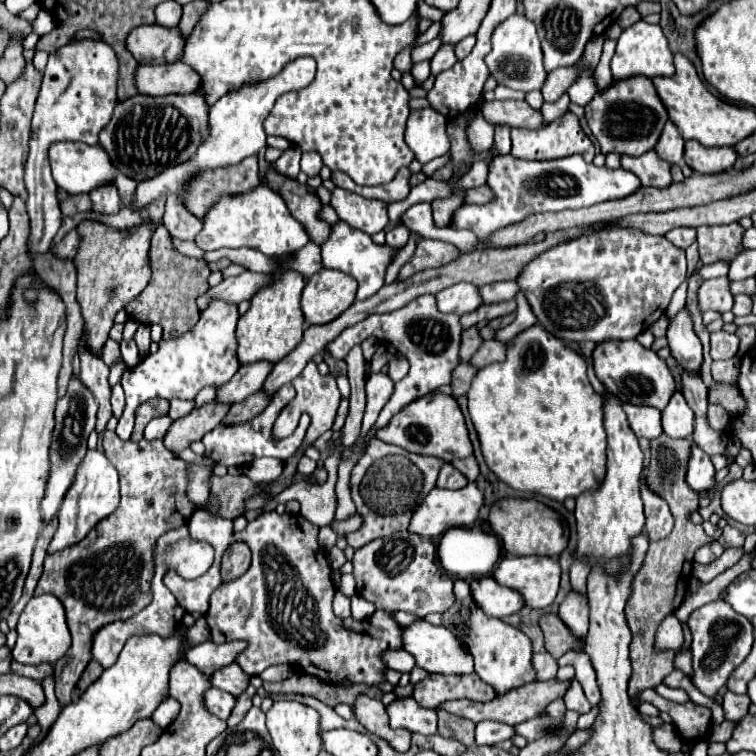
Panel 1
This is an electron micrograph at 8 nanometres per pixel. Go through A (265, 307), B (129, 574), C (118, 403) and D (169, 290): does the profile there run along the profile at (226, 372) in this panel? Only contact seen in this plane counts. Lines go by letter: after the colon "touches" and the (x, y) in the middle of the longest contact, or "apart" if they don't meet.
A: touches (237, 341)
B: touches (120, 437)
C: touches (125, 399)
D: touches (184, 331)

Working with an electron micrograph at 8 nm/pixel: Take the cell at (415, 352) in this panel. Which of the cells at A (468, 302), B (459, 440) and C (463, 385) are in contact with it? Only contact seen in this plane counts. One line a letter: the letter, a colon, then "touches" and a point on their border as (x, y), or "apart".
A: touches (441, 310)
B: touches (401, 409)
C: touches (453, 372)

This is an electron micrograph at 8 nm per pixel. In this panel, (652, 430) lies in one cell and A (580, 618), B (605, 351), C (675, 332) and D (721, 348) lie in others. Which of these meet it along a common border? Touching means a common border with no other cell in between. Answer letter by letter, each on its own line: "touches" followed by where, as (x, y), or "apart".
A: apart
B: touches (642, 405)
C: apart
D: apart

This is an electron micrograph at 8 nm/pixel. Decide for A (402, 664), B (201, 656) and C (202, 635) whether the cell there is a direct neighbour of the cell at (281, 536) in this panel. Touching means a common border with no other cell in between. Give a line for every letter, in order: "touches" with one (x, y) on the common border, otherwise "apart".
A: touches (385, 652)
B: touches (230, 641)
C: touches (207, 623)

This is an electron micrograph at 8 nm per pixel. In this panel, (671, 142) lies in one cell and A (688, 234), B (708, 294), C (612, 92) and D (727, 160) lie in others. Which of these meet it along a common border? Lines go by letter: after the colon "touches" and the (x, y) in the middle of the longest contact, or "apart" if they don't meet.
A: apart
B: apart
C: touches (661, 133)
D: touches (683, 152)

